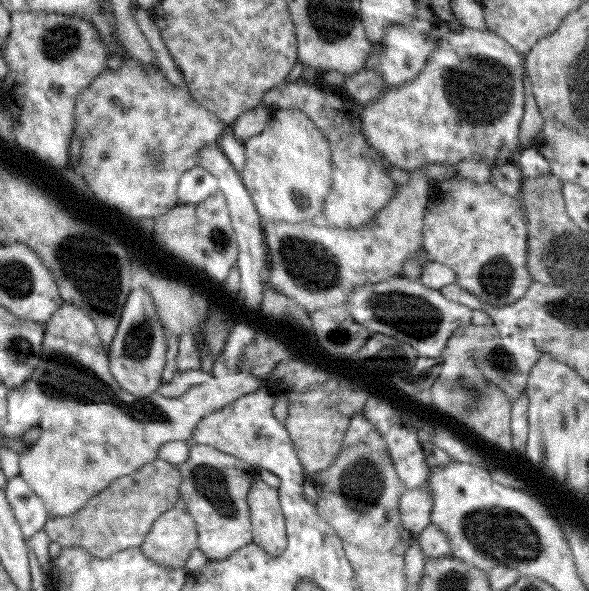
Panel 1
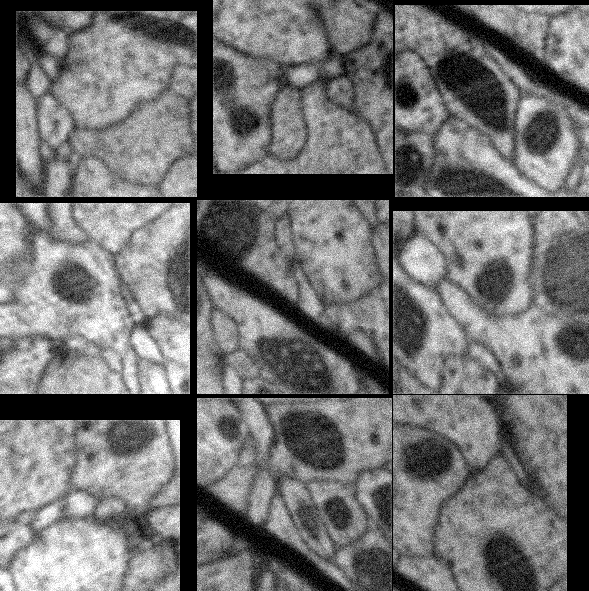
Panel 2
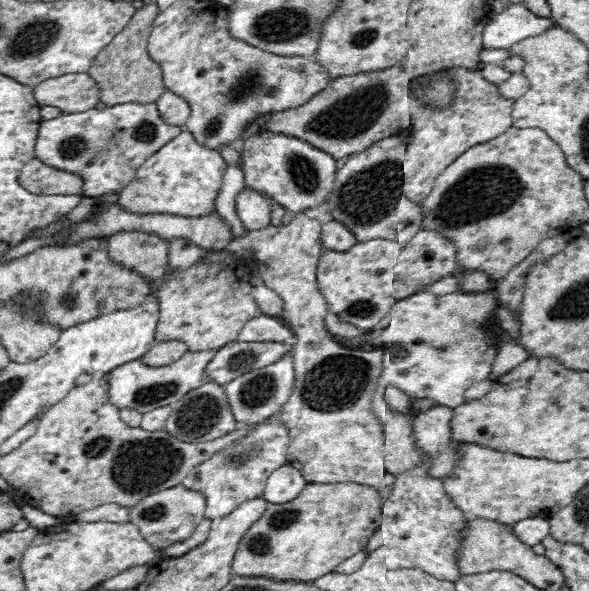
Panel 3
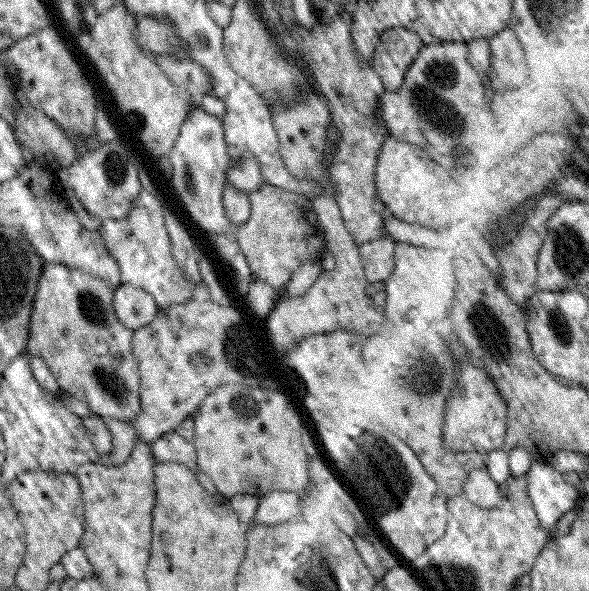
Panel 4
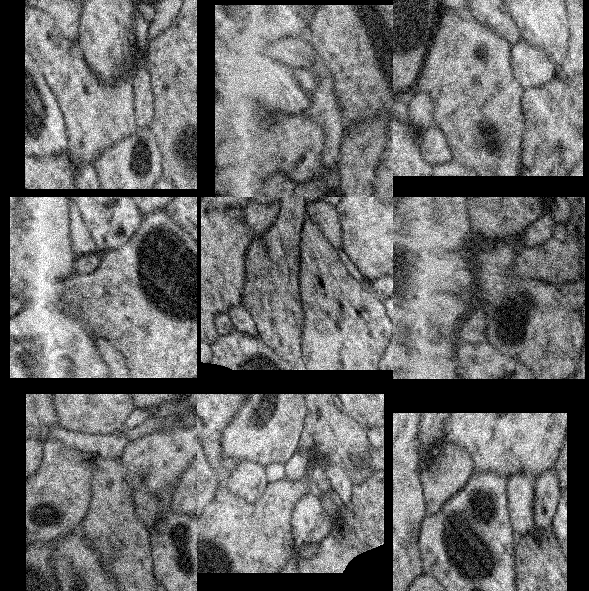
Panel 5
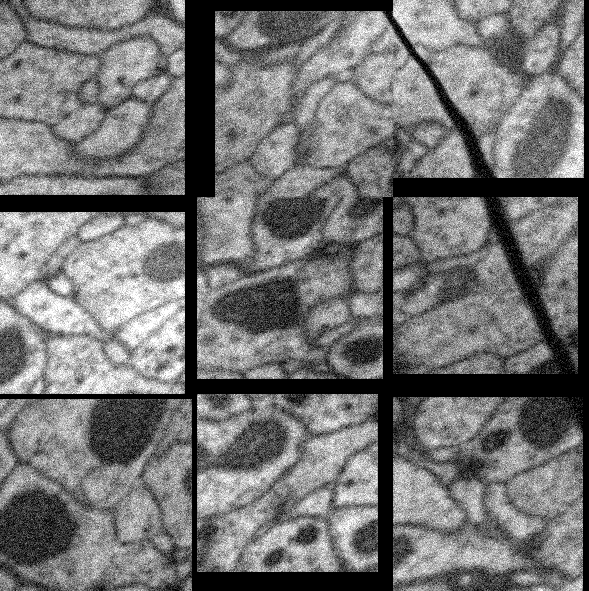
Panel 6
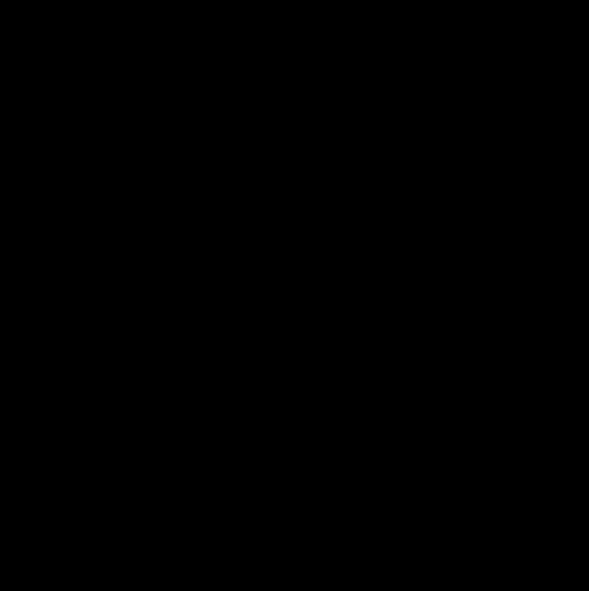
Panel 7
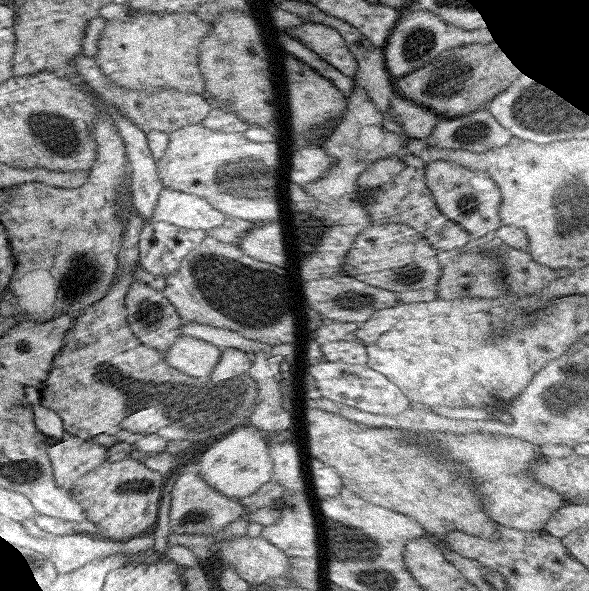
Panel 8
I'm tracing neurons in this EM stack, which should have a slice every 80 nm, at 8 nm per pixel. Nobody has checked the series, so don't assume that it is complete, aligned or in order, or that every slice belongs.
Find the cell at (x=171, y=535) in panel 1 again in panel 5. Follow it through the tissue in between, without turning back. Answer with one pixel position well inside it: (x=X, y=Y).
(x=548, y=493)

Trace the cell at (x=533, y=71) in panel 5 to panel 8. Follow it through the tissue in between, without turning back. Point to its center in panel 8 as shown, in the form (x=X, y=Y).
(x=299, y=169)

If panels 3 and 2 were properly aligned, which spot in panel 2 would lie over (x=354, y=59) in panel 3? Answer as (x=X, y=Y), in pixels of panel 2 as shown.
(x=431, y=104)

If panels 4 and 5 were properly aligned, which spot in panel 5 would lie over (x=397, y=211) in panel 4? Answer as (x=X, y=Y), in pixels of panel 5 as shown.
(x=56, y=416)

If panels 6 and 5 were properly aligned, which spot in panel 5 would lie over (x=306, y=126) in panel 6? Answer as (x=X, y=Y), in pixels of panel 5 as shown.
(x=522, y=39)

